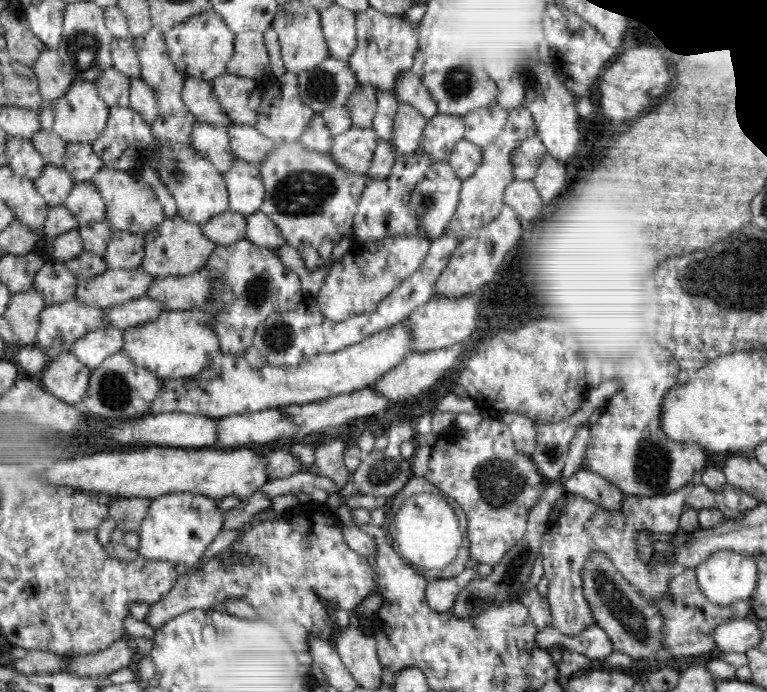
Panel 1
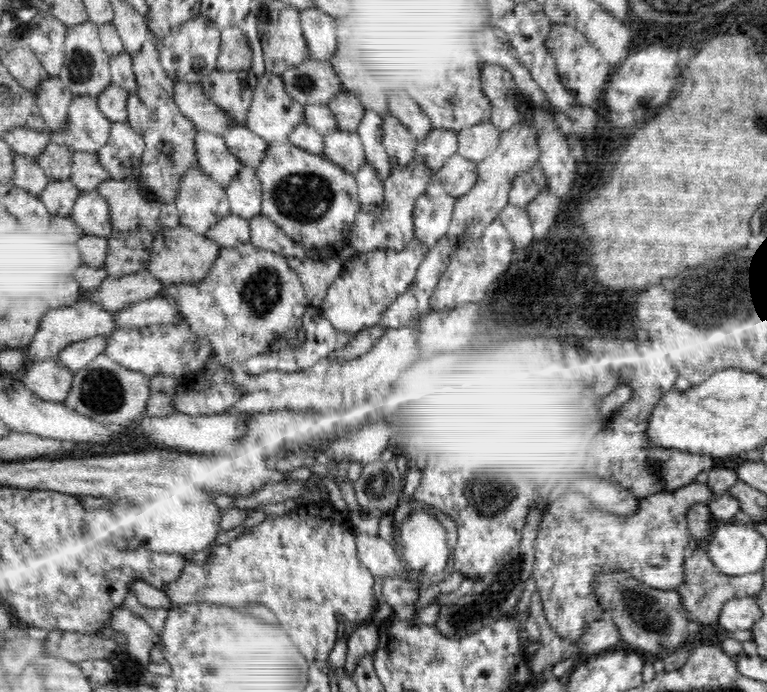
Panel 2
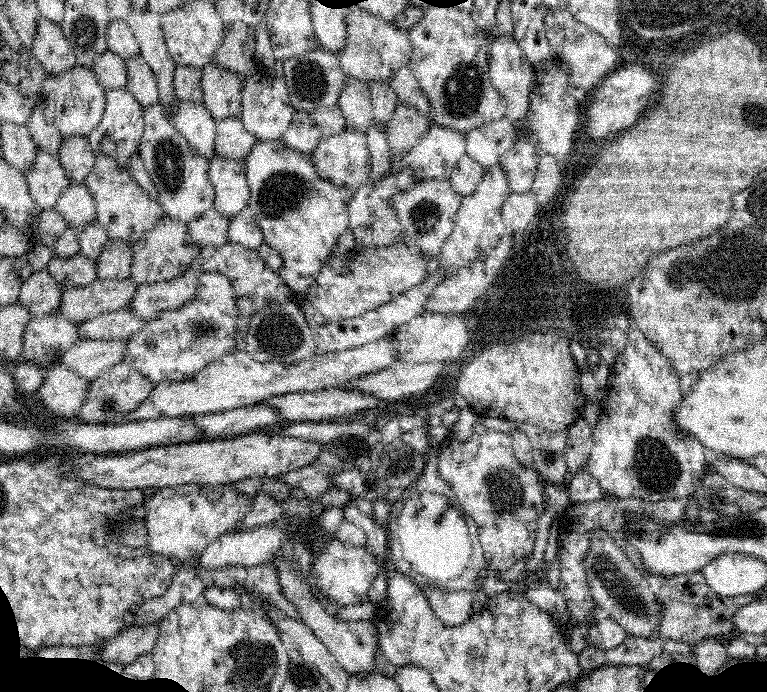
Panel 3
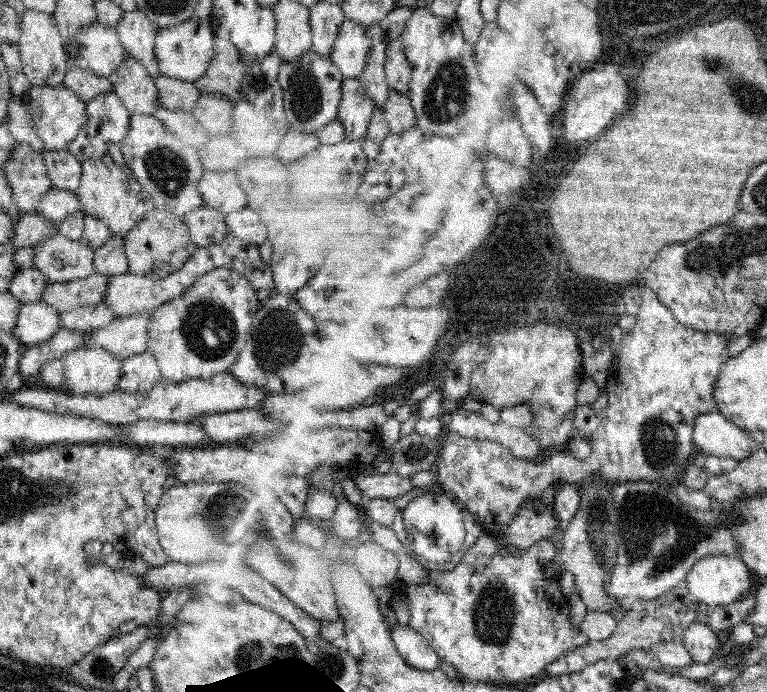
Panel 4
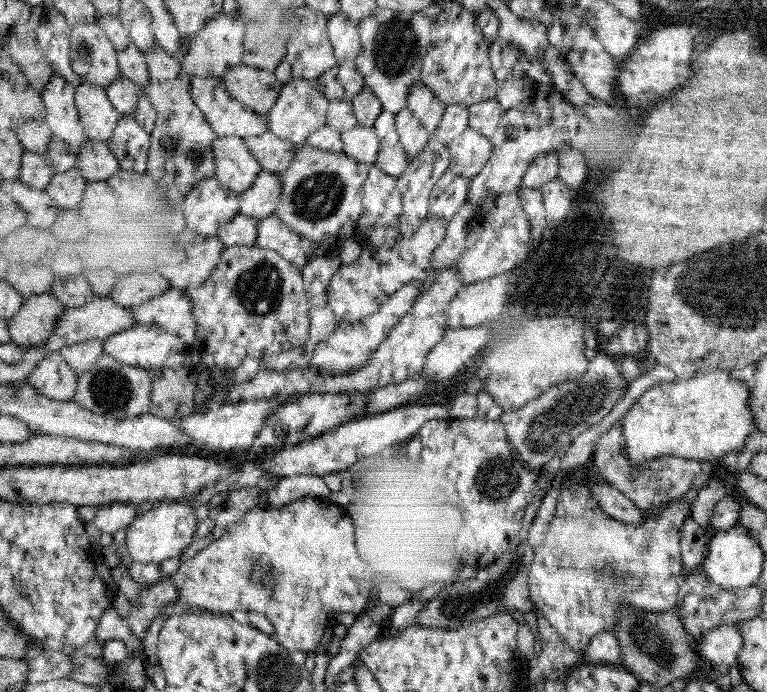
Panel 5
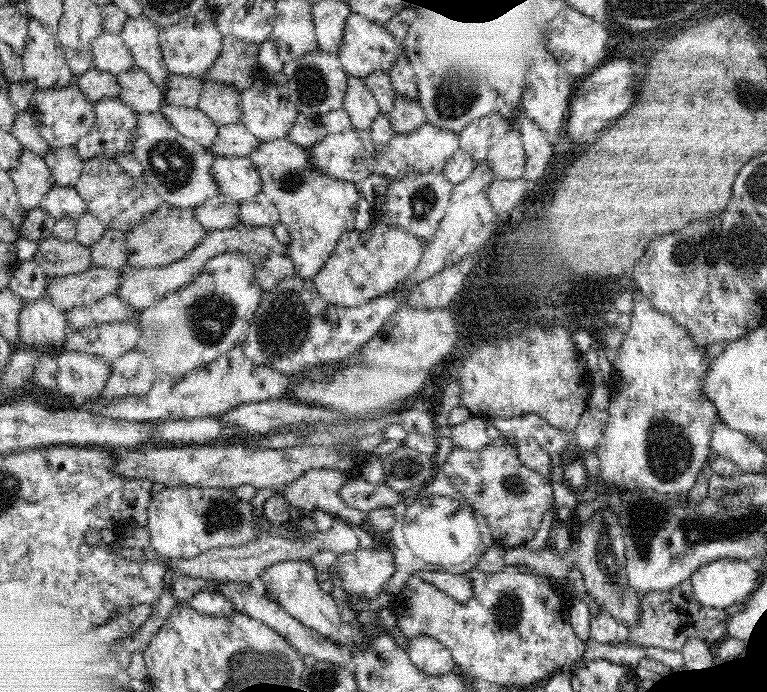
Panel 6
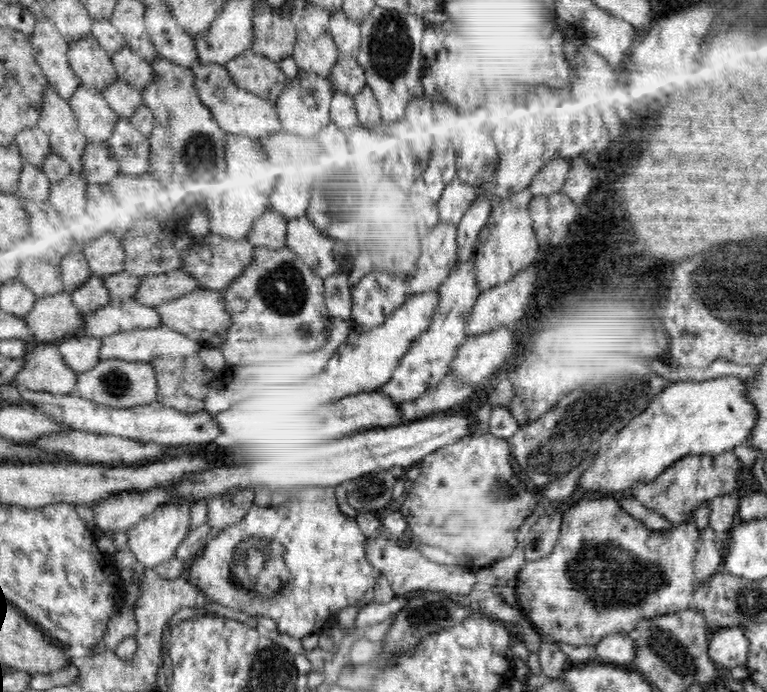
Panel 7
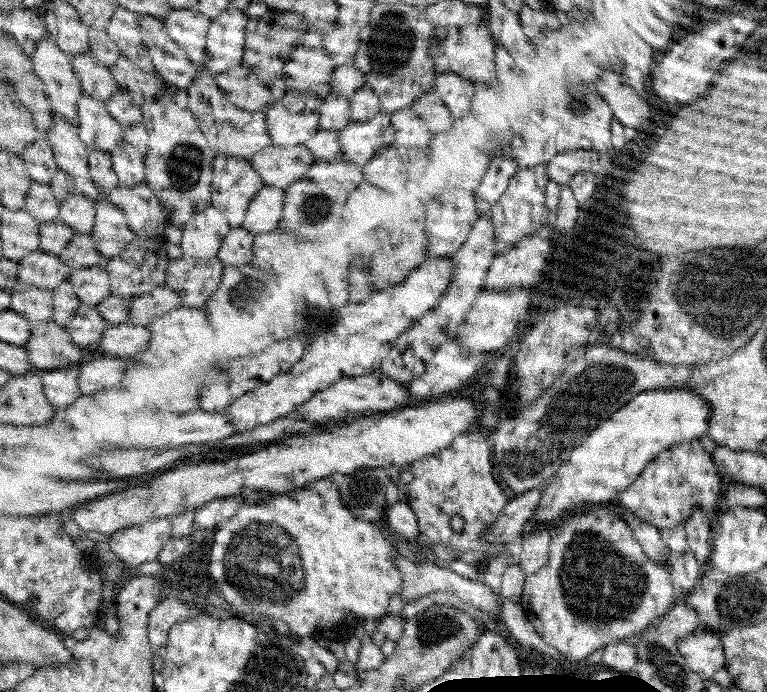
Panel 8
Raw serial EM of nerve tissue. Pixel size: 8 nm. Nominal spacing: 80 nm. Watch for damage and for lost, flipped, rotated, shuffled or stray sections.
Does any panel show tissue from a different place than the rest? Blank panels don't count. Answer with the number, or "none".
none

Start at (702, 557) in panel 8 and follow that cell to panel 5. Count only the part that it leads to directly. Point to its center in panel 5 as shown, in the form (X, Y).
(709, 497)

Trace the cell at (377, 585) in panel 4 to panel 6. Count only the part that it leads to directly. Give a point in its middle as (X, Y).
(364, 571)

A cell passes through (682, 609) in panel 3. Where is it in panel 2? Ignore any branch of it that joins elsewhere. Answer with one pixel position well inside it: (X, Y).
(706, 591)

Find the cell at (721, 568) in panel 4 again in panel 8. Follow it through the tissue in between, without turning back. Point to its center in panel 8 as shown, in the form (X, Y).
(740, 542)

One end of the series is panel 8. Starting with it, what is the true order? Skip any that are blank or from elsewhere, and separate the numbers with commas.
8, 7, 5, 2, 1, 3, 6, 4

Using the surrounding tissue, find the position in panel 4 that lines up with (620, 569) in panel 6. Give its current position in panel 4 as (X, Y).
(615, 568)

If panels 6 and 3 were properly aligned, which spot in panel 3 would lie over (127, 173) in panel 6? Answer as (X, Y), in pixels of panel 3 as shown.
(129, 171)

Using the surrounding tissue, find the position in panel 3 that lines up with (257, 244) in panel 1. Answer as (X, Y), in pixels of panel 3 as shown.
(247, 249)

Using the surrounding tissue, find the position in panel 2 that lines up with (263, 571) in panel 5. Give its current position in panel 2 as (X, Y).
(276, 571)

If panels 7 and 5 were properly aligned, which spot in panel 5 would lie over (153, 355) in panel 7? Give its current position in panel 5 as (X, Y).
(142, 359)

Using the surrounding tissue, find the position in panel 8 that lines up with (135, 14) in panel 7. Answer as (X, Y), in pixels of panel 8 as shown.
(129, 21)

